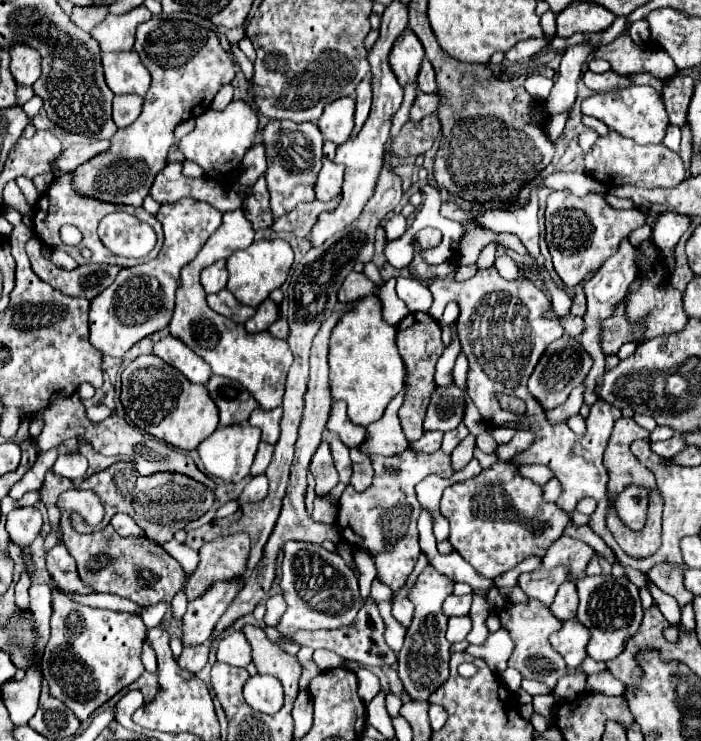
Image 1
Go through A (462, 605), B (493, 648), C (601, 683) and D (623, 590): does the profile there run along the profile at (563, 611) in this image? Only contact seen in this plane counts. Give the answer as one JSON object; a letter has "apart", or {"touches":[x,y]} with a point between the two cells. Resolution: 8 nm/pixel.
{"A":"apart","B":"apart","C":"apart","D":{"touches":[578,598]}}

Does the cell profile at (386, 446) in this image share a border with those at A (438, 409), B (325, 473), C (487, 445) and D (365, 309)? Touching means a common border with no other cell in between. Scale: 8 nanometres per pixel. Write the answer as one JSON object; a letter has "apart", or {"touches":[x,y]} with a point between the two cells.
{"A":"apart","B":"apart","C":"apart","D":{"touches":[385,409]}}

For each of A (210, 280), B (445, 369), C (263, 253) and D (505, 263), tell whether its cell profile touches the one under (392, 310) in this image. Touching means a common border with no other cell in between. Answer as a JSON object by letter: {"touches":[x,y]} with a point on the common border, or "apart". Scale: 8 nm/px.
{"A":"apart","B":"apart","C":"apart","D":"apart"}

